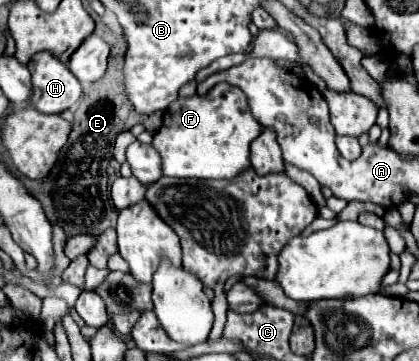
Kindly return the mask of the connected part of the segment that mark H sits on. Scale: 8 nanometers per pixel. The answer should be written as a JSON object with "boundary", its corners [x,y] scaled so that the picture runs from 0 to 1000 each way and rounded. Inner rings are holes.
{"boundary":[[[88,144],[64,177],[74,199],[74,299],[103,316],[146,316],[193,271],[193,233],[165,188],[117,144]]]}

